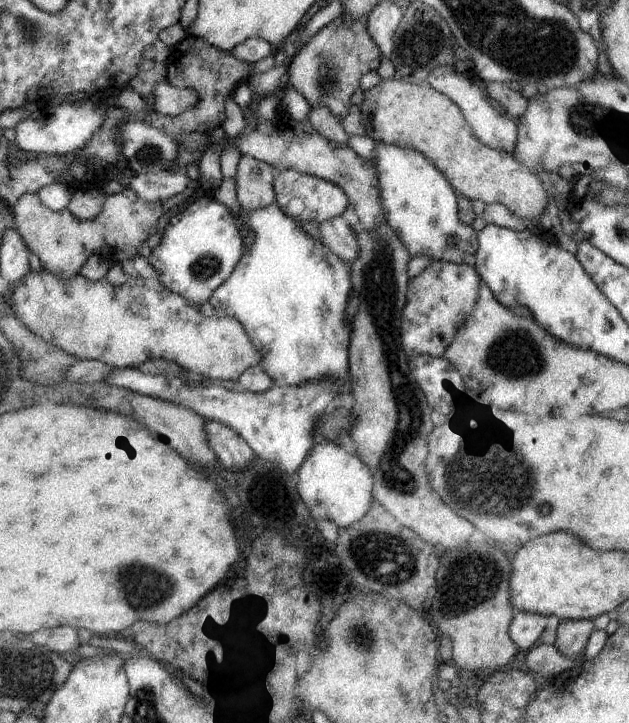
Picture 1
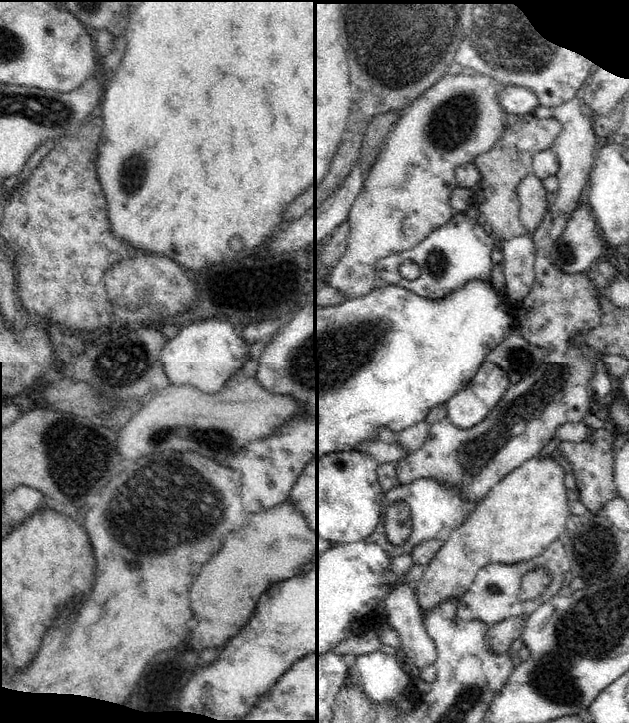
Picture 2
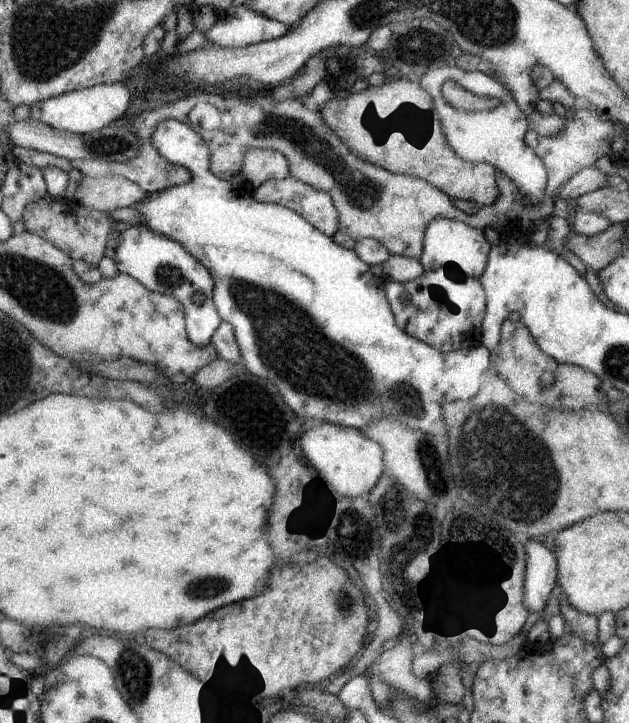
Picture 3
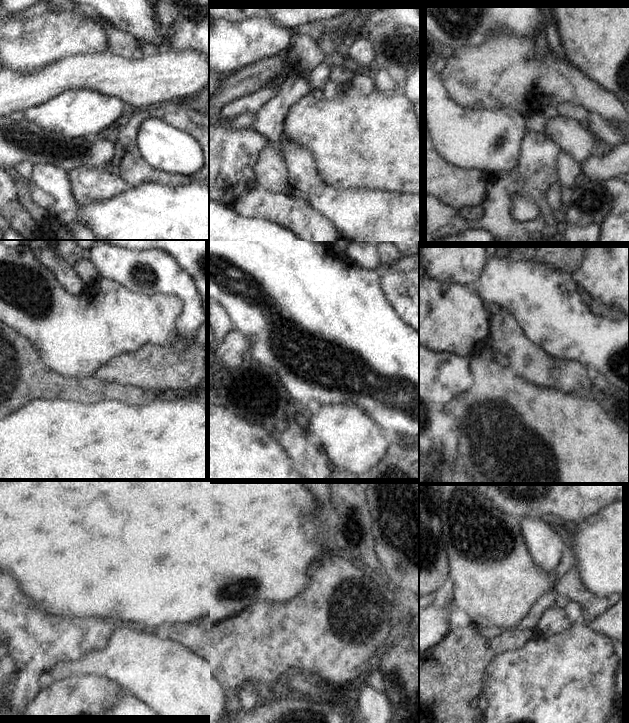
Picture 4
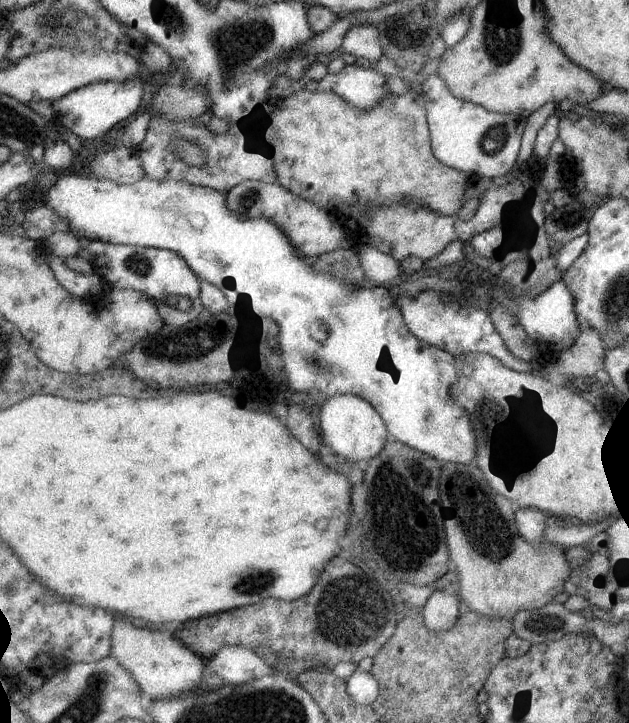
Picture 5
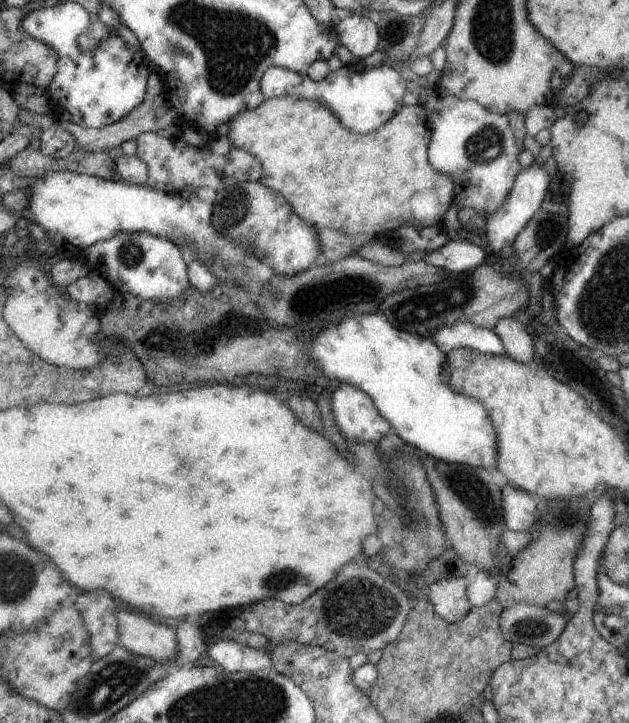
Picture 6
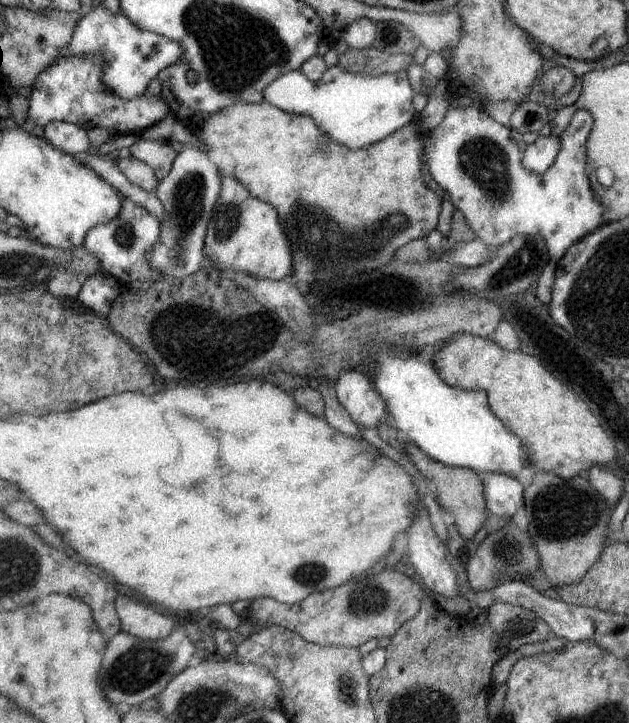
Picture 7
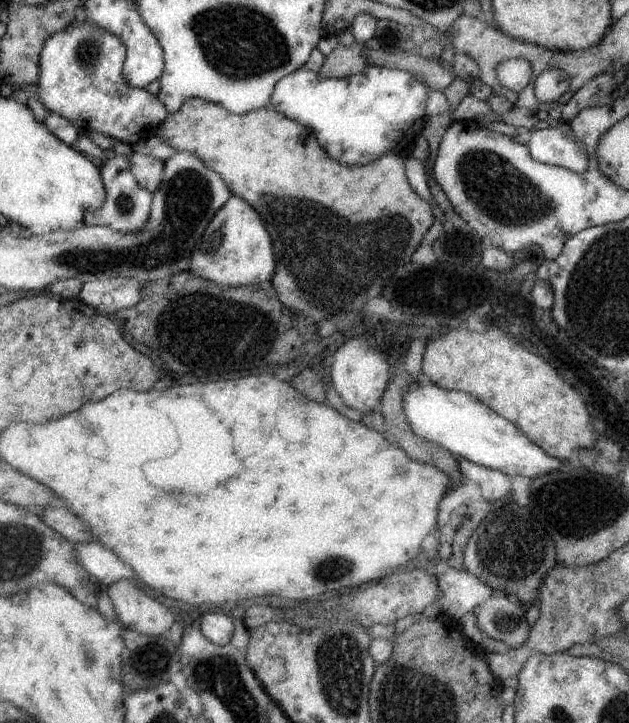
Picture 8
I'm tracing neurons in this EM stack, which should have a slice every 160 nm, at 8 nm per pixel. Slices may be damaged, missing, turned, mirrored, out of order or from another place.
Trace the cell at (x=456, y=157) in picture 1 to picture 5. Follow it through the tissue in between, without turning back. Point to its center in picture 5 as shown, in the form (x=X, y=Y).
(x=323, y=149)

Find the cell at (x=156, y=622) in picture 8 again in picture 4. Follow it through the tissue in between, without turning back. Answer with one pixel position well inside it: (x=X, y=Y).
(x=187, y=692)

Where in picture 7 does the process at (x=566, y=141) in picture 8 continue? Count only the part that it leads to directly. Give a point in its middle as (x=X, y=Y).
(x=540, y=156)

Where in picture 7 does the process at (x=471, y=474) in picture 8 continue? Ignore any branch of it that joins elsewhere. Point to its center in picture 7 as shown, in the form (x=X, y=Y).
(x=503, y=494)

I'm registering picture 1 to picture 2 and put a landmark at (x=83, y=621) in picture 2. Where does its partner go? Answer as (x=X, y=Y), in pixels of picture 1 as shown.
(x=628, y=517)

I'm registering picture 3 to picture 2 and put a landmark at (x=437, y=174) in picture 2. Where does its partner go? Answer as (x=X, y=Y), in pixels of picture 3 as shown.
(x=98, y=295)

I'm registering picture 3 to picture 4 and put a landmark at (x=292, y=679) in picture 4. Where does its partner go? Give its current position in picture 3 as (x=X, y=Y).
(x=281, y=677)

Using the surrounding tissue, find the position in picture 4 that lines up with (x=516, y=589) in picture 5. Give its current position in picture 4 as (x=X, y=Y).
(x=517, y=584)

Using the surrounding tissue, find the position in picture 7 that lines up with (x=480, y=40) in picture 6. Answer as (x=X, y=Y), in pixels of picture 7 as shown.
(x=480, y=40)

